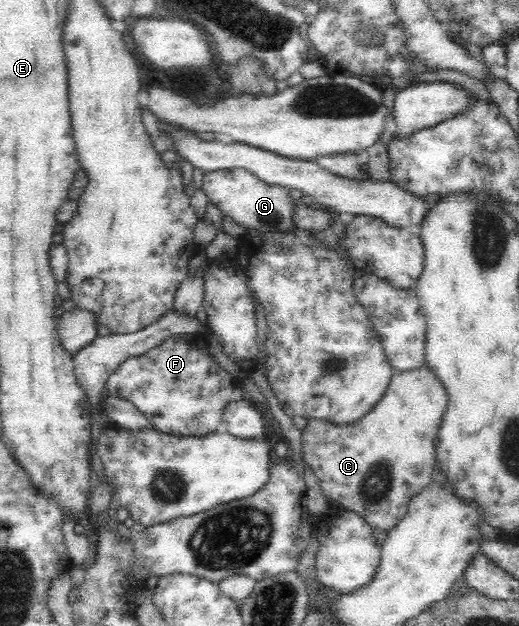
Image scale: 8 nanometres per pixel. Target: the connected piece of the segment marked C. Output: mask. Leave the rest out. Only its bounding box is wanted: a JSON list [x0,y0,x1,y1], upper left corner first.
[301,365,447,534]

